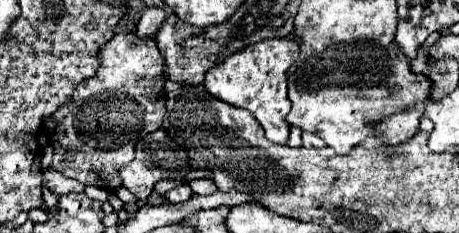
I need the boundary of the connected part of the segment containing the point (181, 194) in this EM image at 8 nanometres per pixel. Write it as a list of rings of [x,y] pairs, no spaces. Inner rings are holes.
[[[182,184],[182,186],[176,186],[174,190],[166,192],[166,194],[164,194],[164,202],[166,202],[166,204],[186,202],[190,196],[192,196],[192,190],[190,190],[190,186],[188,186],[188,184]]]

